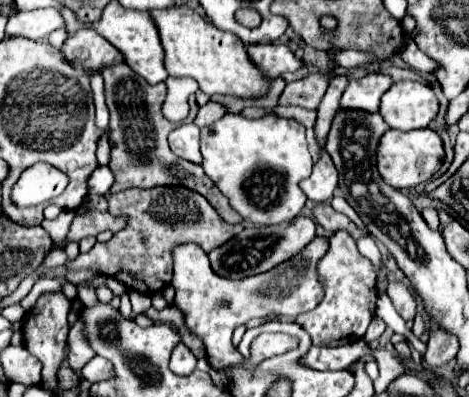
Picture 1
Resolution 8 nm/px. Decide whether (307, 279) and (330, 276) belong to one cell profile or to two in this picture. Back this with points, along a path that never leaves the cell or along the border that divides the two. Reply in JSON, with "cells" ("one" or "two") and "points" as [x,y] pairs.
{"cells":"two","points":[[297,318],[303,313],[312,311],[324,297],[324,290],[322,290],[320,280],[318,280],[316,268],[317,261],[328,251],[328,239]]}

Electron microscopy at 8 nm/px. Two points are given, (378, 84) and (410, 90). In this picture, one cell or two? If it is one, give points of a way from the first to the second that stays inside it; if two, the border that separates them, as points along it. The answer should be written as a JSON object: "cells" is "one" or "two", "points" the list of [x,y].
{"cells":"two","points":[[379,110],[382,96],[387,91],[389,91],[389,89],[393,86],[394,83]]}

